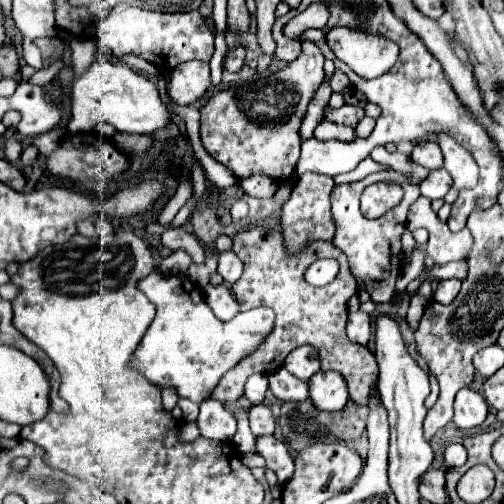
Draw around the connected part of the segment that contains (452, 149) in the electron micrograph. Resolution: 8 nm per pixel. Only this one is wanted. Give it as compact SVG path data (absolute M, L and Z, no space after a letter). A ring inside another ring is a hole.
M439 134L439 146L443 150L443 156L445 156L445 170L453 176L455 180L455 188L457 190L471 190L475 188L477 184L477 176L479 176L479 170L477 170L477 164L473 160L473 156L461 148L461 144L447 136L447 134Z

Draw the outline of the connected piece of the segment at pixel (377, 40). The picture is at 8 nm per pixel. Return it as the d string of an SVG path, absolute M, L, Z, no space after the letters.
M331 28L325 34L327 46L361 78L377 78L391 68L399 56L399 46L383 36L365 30Z

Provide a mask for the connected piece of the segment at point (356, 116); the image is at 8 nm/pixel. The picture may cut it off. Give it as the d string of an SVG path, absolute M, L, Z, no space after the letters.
M345 104L345 106L337 108L337 110L327 108L327 110L325 110L325 120L331 120L331 122L335 122L335 124L345 124L345 126L355 128L355 126L359 124L359 120L365 116L365 110L363 110L363 112L361 112L361 110L363 110L363 108L359 108L359 106L349 106L349 104Z

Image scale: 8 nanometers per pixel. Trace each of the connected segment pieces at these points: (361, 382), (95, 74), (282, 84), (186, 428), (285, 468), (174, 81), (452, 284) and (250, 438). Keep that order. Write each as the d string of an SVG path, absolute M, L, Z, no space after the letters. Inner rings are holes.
M255 226L255 232L237 232L233 236L233 250L245 264L243 276L233 284L233 294L239 302L239 310L245 312L251 308L267 306L277 314L277 320L275 330L259 346L259 350L249 358L241 360L231 372L227 372L223 380L219 380L215 392L211 392L209 398L219 400L221 404L235 404L241 398L243 386L251 374L275 372L283 366L283 360L291 350L309 344L319 352L321 370L339 372L347 382L349 398L357 406L367 406L367 398L371 398L377 392L377 360L367 346L355 344L347 338L347 302L357 292L357 282L349 272L347 256L331 246L331 242L311 242L301 254L289 256L283 246L283 236L277 230ZM319 258L335 258L341 264L339 276L323 288L311 286L303 278L305 270Z
M95 60L81 78L71 82L69 114L71 120L67 128L71 134L89 132L103 122L127 134L153 134L171 122L171 116L163 106L155 84L131 70L127 64L109 60Z
M303 42L303 54L271 76L259 76L247 84L217 92L201 108L201 140L205 150L227 166L237 178L257 172L281 182L293 176L299 160L299 126L309 100L323 82L323 54L313 42Z
M185 422L183 428L181 428L181 432L179 432L179 438L181 438L183 442L191 442L191 440L199 438L199 428L197 428L197 424L195 424L195 422Z
M263 436L263 438L257 438L257 452L265 458L267 462L267 470L273 470L279 478L279 484L283 486L287 480L291 480L293 476L293 456L291 452L287 450L287 446L277 440L275 436Z
M191 60L179 64L171 72L171 84L169 84L169 96L177 104L191 104L199 100L207 88L211 86L211 74L209 74L209 62Z
M449 278L449 280L441 280L437 284L437 290L433 294L433 300L439 304L451 304L451 300L455 300L455 296L461 290L461 280L457 278Z
M248 411L237 412L238 430L233 437L233 443L239 446L241 452L249 452L255 448L255 436L253 436L248 423Z

